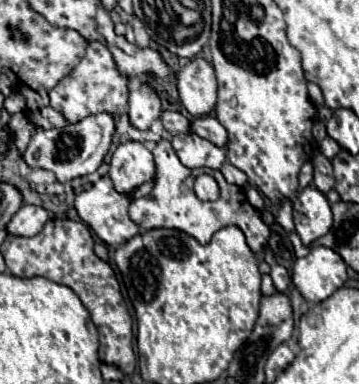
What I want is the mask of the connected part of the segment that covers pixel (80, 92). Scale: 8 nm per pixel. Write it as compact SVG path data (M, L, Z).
M89 42L81 62L69 72L69 76L59 80L57 84L59 86L55 88L55 92L53 90L49 92L49 100L51 100L51 106L63 112L69 122L79 122L81 118L85 118L85 114L89 116L103 110L115 114L117 119L127 112L127 94L129 94L127 76L123 76L117 70L117 64L109 48L101 42Z

